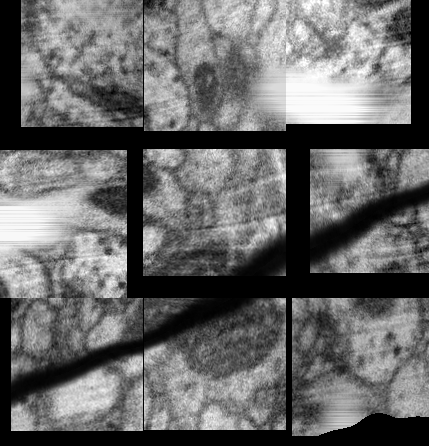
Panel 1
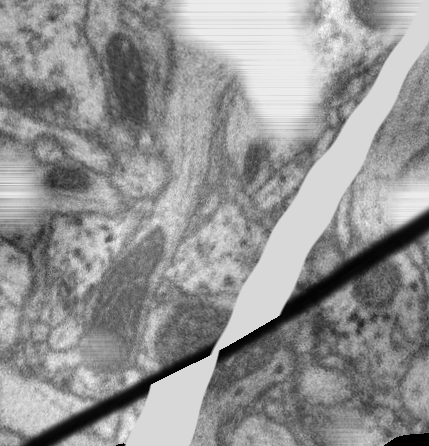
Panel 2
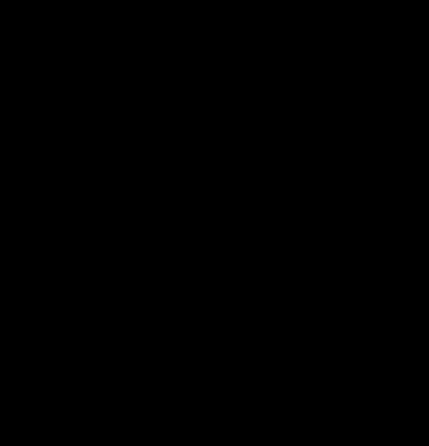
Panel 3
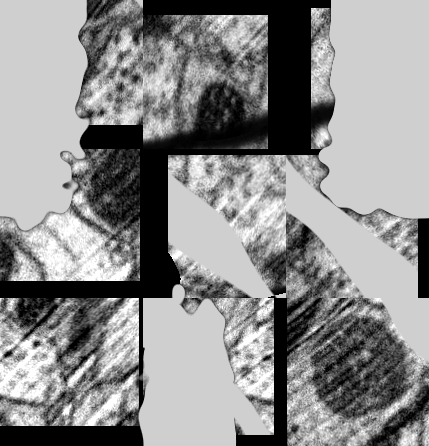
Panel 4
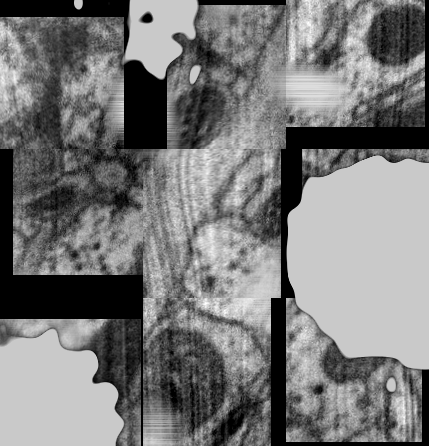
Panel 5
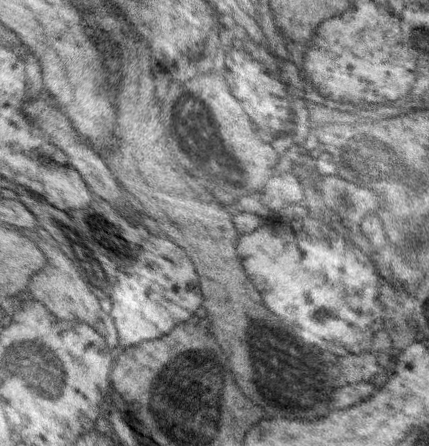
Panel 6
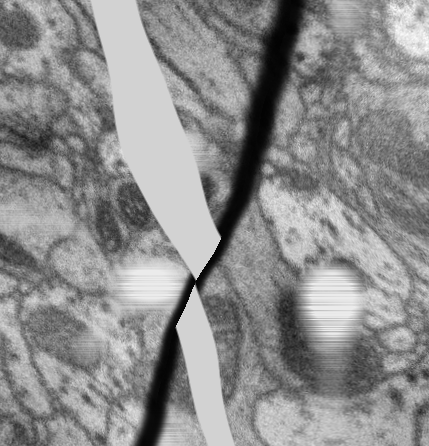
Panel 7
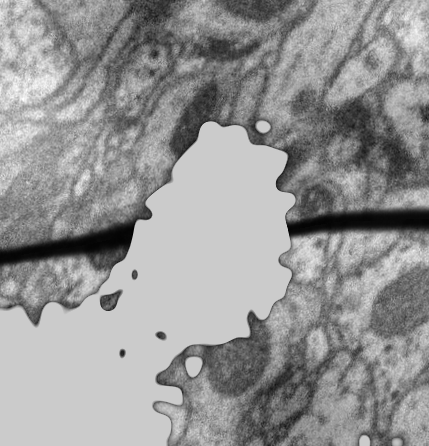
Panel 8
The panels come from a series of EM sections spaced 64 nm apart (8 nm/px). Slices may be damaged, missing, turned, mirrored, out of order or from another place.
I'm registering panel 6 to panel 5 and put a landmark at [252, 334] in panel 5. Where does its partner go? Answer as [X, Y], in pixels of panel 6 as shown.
[125, 350]

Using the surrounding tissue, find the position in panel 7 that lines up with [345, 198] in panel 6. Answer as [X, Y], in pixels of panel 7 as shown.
[346, 170]

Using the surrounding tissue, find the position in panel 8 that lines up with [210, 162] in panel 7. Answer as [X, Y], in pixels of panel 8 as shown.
[305, 170]

